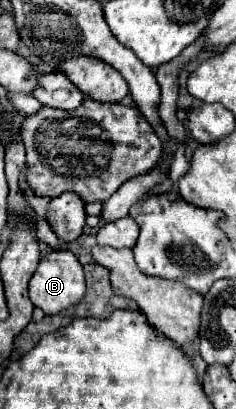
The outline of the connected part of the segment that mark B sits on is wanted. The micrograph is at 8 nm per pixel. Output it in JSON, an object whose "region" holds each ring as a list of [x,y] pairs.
{"region":[[[51,250],[41,258],[39,268],[35,270],[33,278],[29,280],[29,298],[31,302],[41,308],[45,314],[59,314],[85,296],[85,276],[83,266],[79,264],[77,256],[71,250]]]}

